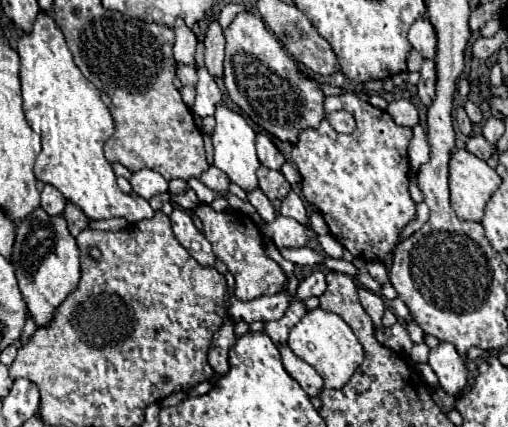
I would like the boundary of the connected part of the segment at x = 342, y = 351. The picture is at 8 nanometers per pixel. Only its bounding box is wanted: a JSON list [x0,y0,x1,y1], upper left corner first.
[288,308,364,388]

